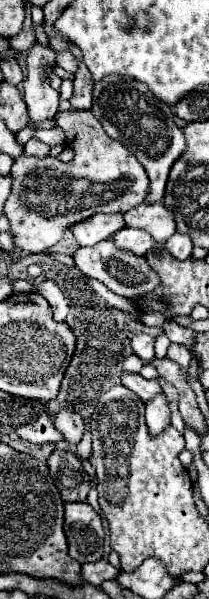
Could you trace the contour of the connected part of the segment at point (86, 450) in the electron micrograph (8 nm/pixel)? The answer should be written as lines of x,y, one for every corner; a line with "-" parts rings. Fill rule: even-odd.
86,421
86,431
84,431
84,439
78,443
78,457
80,459
88,459
90,457
90,445
92,445
92,439
90,439
90,429
88,429
88,421

